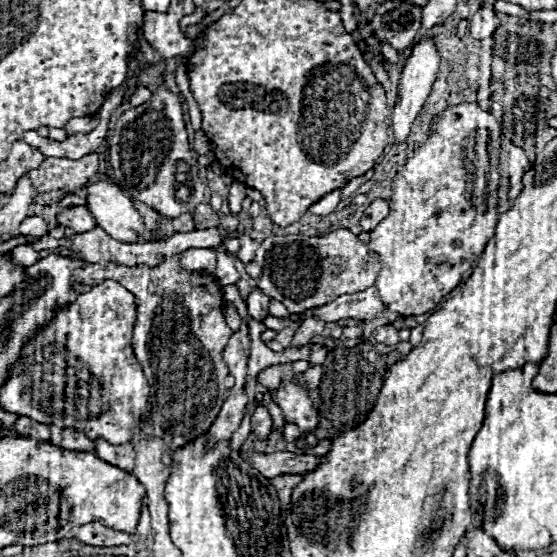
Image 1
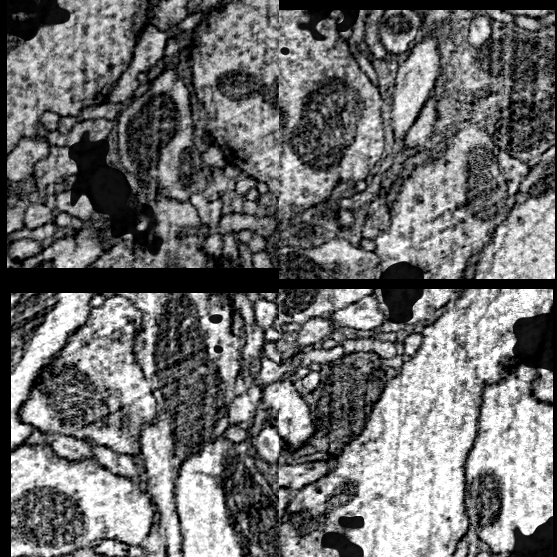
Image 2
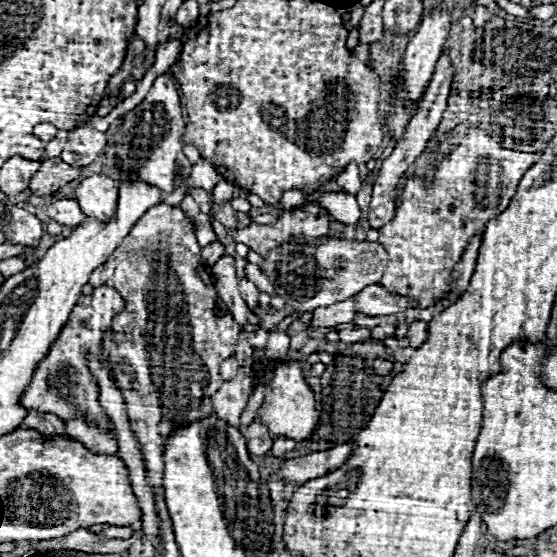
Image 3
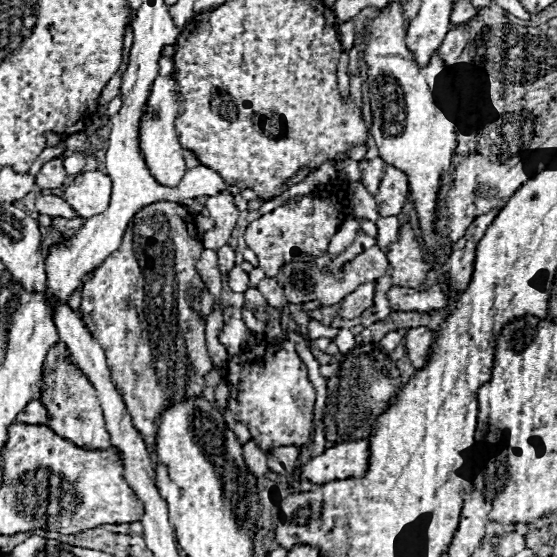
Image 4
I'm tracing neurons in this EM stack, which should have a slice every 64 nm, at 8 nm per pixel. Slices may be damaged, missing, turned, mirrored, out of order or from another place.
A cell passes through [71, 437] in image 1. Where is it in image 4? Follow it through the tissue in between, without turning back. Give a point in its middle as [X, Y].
[35, 414]

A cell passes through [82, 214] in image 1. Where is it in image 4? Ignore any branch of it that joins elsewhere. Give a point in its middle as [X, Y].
[57, 207]

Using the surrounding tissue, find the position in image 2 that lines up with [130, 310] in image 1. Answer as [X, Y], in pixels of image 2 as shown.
[141, 324]

